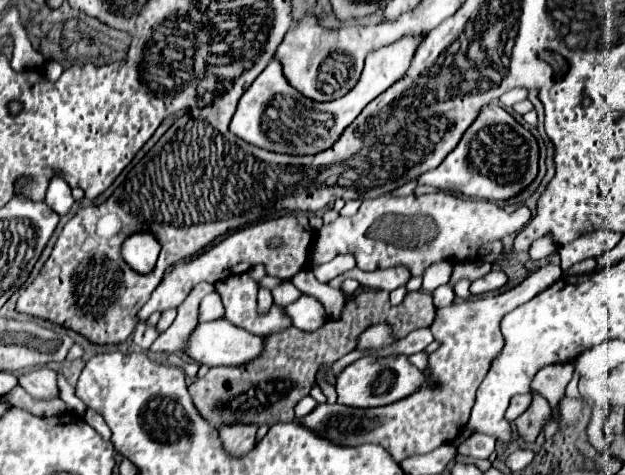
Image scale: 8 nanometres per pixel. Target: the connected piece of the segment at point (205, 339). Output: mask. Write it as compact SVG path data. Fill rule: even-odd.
M219 318L213 322L197 324L197 330L193 330L187 346L181 352L185 356L189 356L191 360L195 360L199 364L207 364L207 366L239 366L239 364L247 364L249 360L257 358L261 354L261 350L263 350L263 338L233 326L225 318Z

